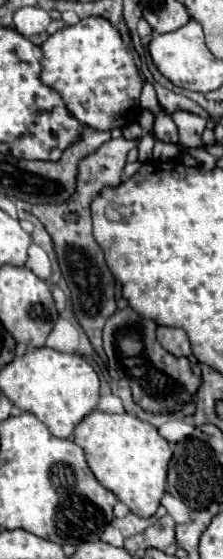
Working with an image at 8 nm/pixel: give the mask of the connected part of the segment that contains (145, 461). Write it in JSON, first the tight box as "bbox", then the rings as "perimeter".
{"bbox":[73,411,171,517],"perimeter":[[[91,411],[77,423],[73,441],[85,451],[87,465],[97,481],[115,493],[137,517],[151,517],[157,511],[165,493],[171,449],[151,423],[145,423],[131,413],[109,415],[103,411]]]}

